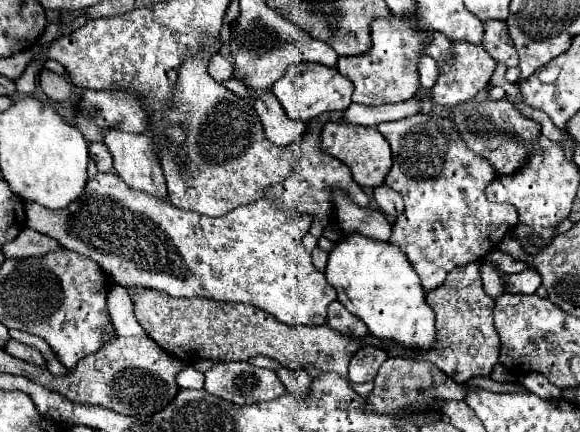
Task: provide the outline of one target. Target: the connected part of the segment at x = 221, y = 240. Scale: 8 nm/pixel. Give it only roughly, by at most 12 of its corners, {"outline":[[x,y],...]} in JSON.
{"outline":[[99,172],[29,228],[123,288],[323,326],[337,298],[269,198],[209,218]]}

